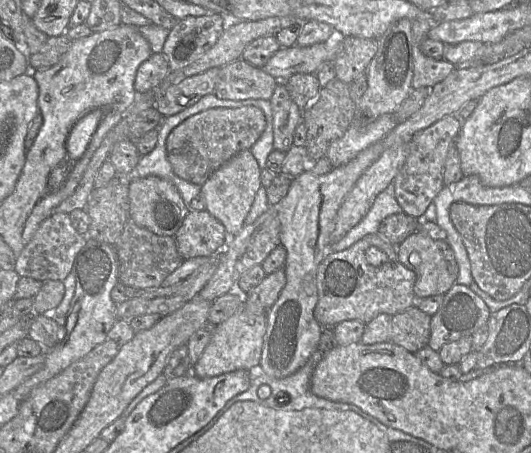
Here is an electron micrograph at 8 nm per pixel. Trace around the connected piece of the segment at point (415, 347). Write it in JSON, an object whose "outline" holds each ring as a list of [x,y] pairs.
{"outline":[[[415,305],[392,316],[390,341],[415,354],[428,346],[430,323],[431,316]]]}

